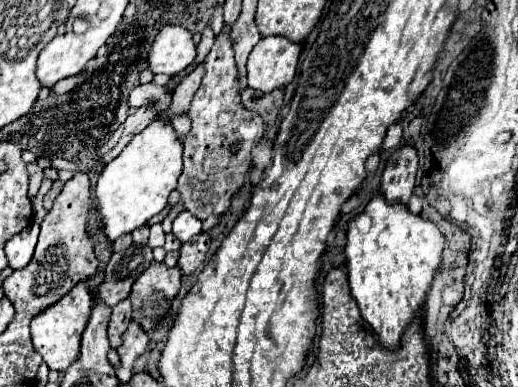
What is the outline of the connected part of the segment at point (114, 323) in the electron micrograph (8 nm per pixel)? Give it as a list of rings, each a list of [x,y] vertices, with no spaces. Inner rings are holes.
[[[123,299],[121,303],[117,303],[113,307],[113,315],[109,321],[109,341],[111,341],[113,349],[117,349],[121,345],[121,335],[125,333],[129,321],[131,321],[131,303],[129,303],[129,299]]]

